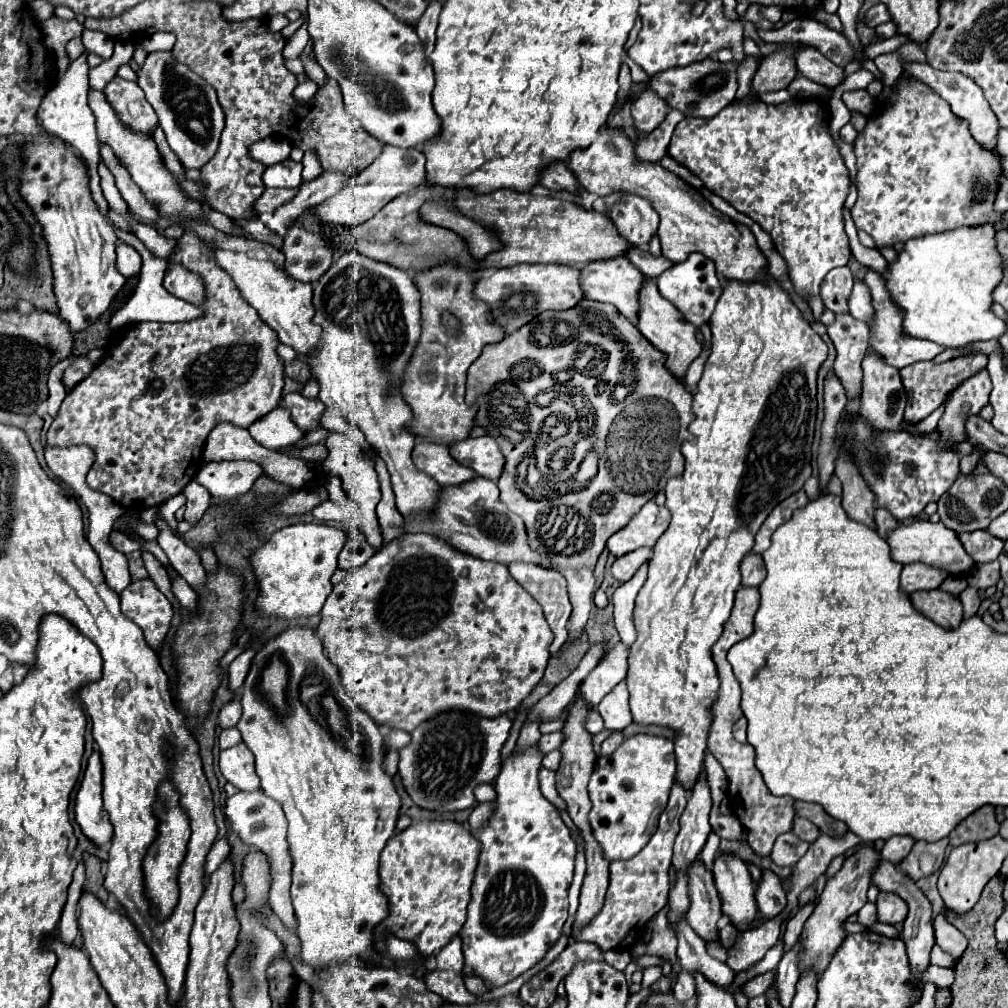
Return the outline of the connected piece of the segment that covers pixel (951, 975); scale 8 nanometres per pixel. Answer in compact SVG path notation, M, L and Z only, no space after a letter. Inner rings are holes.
M936 965L928 967L928 973L924 973L924 983L932 981L932 983L936 983L936 987L948 989L954 983L954 979L956 979L956 973L952 969L944 969L944 967L936 967Z

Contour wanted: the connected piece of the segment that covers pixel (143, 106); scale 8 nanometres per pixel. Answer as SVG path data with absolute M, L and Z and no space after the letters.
M114 77L106 87L104 95L112 109L116 111L118 119L132 131L152 135L158 125L156 113L152 105L144 99L144 91L134 81L126 81L122 77Z

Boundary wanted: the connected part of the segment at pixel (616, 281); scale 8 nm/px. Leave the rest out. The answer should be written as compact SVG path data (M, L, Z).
M628 257L594 261L582 269L582 287L584 287L586 299L600 301L600 303L612 303L630 321L636 321L638 317L638 311L640 311L638 295L640 295L642 285L644 285L644 275L628 261Z

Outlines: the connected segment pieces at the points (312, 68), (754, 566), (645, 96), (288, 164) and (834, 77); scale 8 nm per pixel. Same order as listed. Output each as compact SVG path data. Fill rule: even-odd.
M302 53L300 55L300 61L302 61L302 65L304 65L304 73L312 79L312 81L316 81L320 87L326 83L326 75L324 75L324 69L310 57L310 55L306 55L306 53Z
M748 553L742 561L740 573L742 573L742 585L744 587L758 587L766 577L766 567L764 567L762 557Z
M646 89L638 95L632 103L632 117L634 117L634 131L638 137L650 135L668 113L668 103L660 99L652 89Z
M286 159L286 161L278 163L278 165L266 167L262 179L264 179L266 187L298 189L302 185L302 163Z
M800 47L796 51L796 65L798 65L798 75L808 77L810 81L820 83L824 87L834 89L844 81L844 69L834 65L814 47Z

